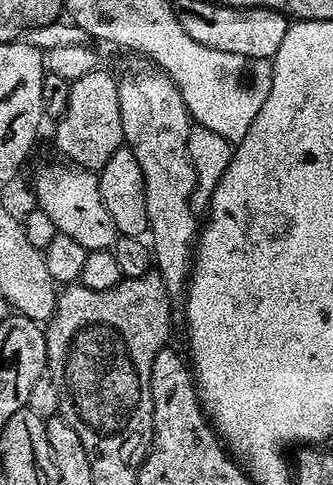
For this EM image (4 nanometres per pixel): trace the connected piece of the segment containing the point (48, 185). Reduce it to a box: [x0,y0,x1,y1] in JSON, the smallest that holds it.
[35,163,117,249]

